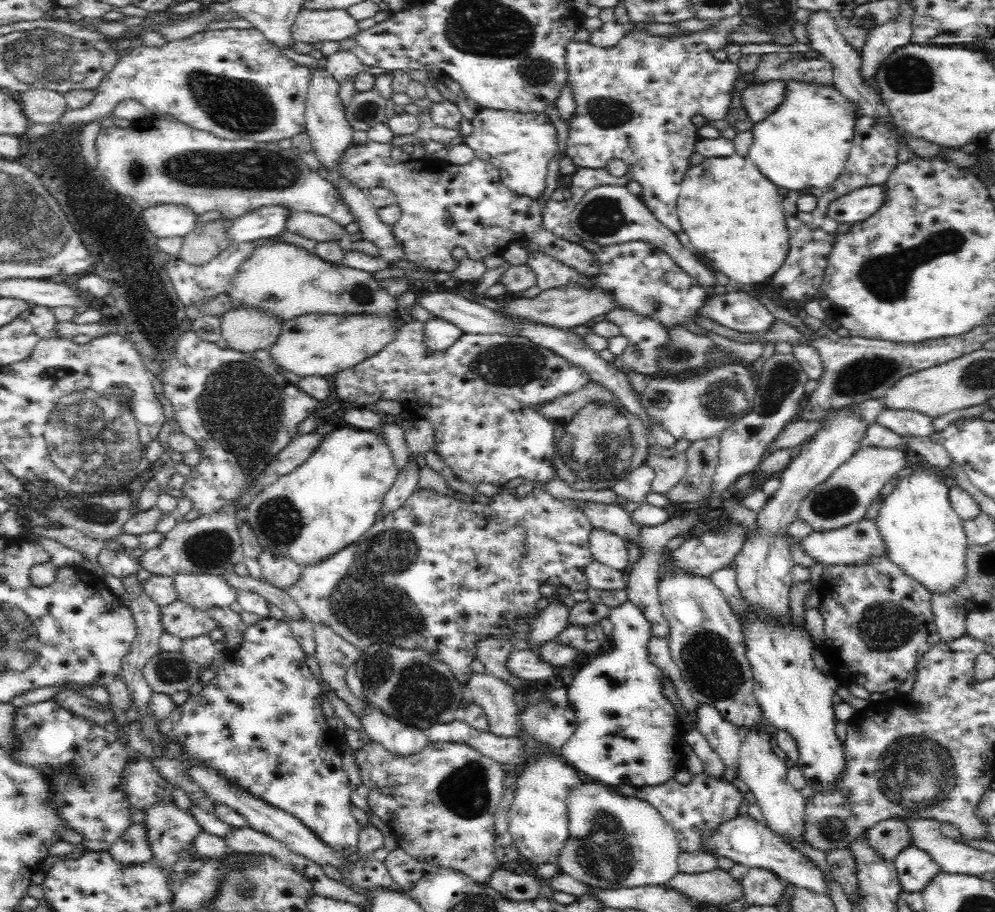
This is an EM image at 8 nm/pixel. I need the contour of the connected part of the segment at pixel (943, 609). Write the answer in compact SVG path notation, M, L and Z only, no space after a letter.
M934 591L931 594L931 609L942 641L958 640L965 635L965 615L955 606L952 595Z

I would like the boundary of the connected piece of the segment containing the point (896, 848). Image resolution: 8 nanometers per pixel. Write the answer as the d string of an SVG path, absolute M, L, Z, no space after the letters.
M902 819L880 821L876 826L866 830L868 845L888 861L895 860L913 840L908 823Z

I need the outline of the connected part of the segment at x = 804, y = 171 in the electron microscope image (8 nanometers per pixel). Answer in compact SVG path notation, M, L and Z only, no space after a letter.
M788 80L784 85L786 85L784 102L772 112L772 115L753 126L753 143L749 148L748 157L758 171L770 182L776 184L776 187L785 188L788 191L804 189L811 191L829 187L846 168L857 121L855 106L832 84L821 86L813 82L808 84L799 80Z

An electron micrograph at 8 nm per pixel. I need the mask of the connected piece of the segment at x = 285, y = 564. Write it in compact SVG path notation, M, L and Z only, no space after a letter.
M262 550L257 560L261 566L262 580L274 588L284 591L300 578L301 566L271 550Z

